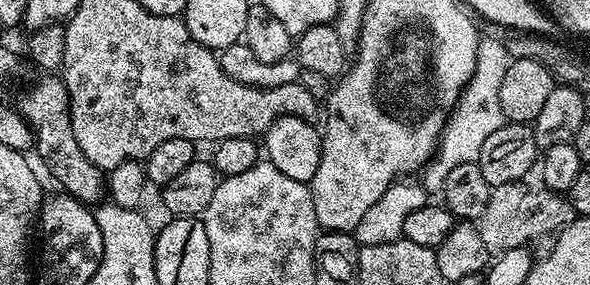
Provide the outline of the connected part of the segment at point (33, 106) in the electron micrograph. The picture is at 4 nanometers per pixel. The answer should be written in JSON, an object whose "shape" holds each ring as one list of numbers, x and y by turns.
{"shape":[[54,76,44,78,23,98,20,109,33,127,35,151,46,154,48,168,63,187,61,189,81,203,99,201,101,192,102,195,104,192,104,174,86,158,78,140,74,138,69,92,63,81]]}

